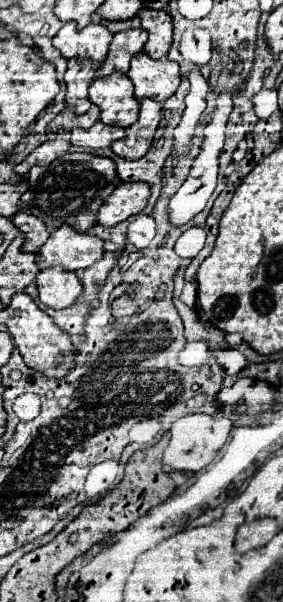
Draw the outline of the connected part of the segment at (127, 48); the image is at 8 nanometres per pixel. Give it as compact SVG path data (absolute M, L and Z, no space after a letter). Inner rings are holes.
M128 29L114 35L110 43L110 51L102 67L96 71L96 77L106 77L114 71L126 73L130 69L130 59L144 49L144 43L148 41L148 33L144 29Z

